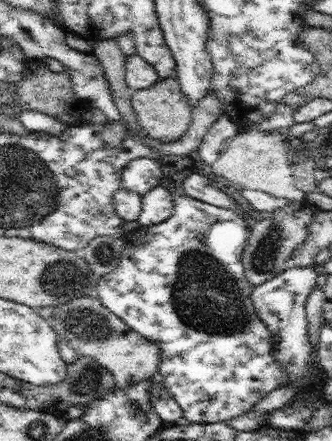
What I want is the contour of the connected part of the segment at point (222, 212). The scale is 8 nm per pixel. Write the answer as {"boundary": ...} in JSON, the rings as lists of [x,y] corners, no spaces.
{"boundary":[[[165,175],[161,178],[161,185],[167,188],[173,196],[173,213],[168,220],[160,224],[152,226],[141,226],[130,232],[124,233],[125,247],[118,263],[118,266],[108,274],[99,278],[98,284],[95,286],[95,293],[101,303],[111,310],[116,316],[119,316],[125,324],[128,324],[134,332],[144,336],[148,340],[152,340],[154,344],[158,344],[160,351],[160,361],[158,361],[158,377],[162,379],[162,383],[168,393],[176,400],[176,403],[183,410],[183,417],[190,423],[222,423],[227,422],[235,416],[240,416],[252,409],[262,398],[265,398],[284,387],[283,382],[287,379],[284,367],[280,365],[280,361],[276,358],[274,351],[274,337],[270,335],[270,330],[262,323],[251,299],[253,284],[248,282],[245,277],[245,270],[242,262],[242,255],[247,240],[251,235],[248,217],[227,208],[220,208],[213,204],[208,204],[192,198],[191,196],[183,196],[182,191],[175,186],[175,182]]]}

